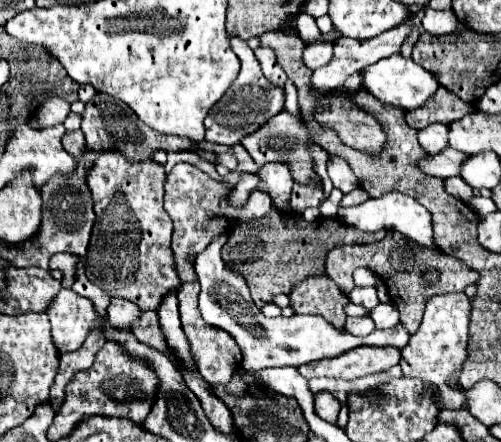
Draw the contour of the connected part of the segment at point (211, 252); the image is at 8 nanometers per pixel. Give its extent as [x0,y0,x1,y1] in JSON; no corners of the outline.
[195,234,409,370]

